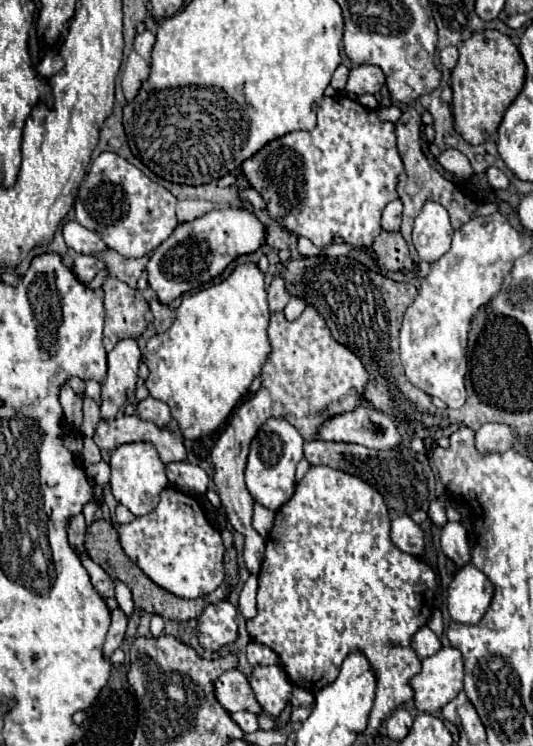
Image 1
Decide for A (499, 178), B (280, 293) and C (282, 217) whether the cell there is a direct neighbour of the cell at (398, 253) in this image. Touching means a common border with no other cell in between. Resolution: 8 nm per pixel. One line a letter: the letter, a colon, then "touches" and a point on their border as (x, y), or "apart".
A: apart
B: apart
C: touches (374, 238)

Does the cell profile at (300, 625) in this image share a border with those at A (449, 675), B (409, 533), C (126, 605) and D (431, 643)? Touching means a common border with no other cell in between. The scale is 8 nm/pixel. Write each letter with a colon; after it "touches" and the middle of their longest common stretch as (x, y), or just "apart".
A: touches (412, 678)
B: touches (396, 546)
C: apart
D: touches (411, 643)

